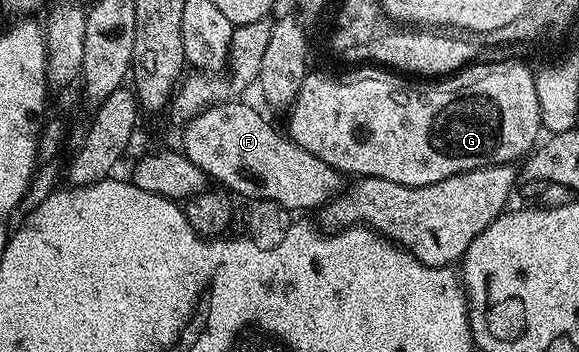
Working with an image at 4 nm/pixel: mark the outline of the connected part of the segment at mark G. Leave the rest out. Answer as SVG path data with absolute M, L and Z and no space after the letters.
M489 61L486 65L470 64L468 67L440 79L410 79L396 71L384 67L369 67L366 73L353 73L350 77L328 77L325 73L310 71L303 79L303 87L299 87L299 95L293 100L288 110L289 129L287 136L303 151L311 151L315 159L335 167L342 175L354 173L354 178L374 177L375 179L391 179L391 183L403 183L407 187L423 187L431 183L439 183L451 175L466 173L472 169L482 169L488 165L507 165L522 160L538 144L542 136L541 116L539 115L539 98L535 95L535 73L531 68L520 65L517 61Z

